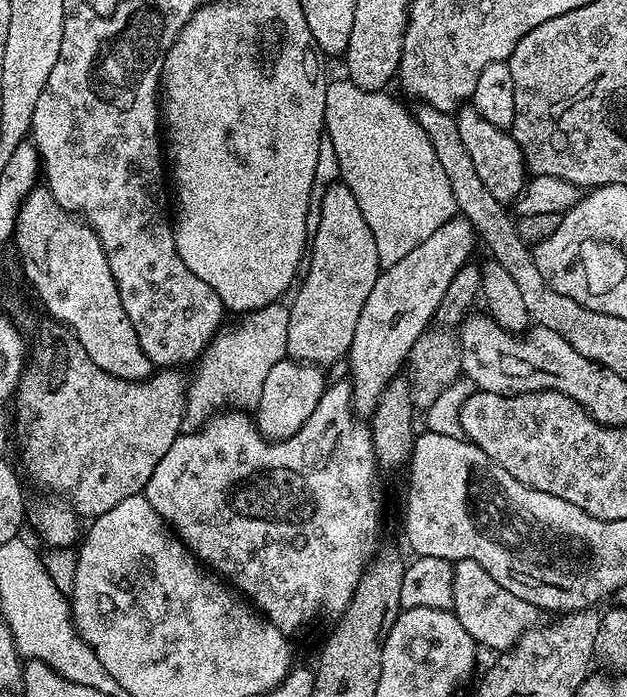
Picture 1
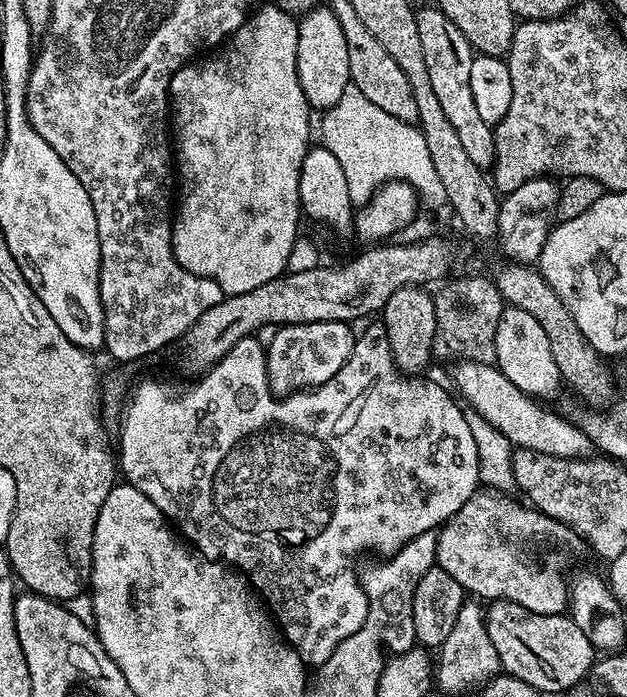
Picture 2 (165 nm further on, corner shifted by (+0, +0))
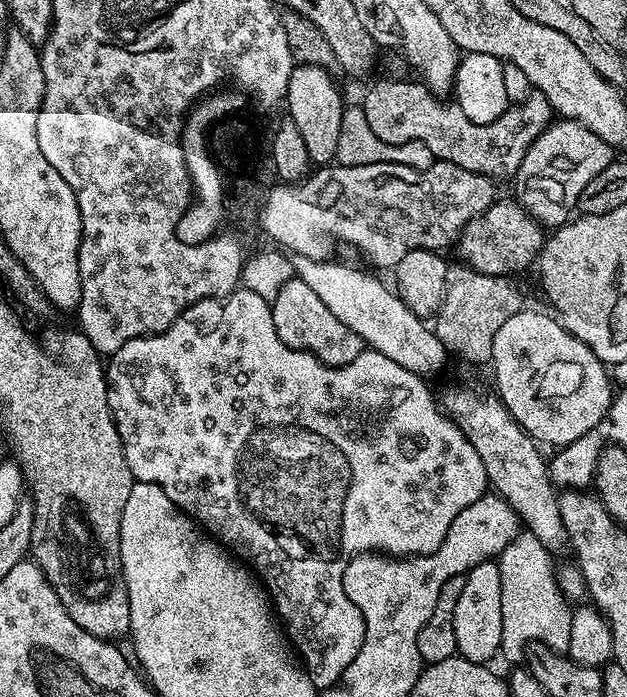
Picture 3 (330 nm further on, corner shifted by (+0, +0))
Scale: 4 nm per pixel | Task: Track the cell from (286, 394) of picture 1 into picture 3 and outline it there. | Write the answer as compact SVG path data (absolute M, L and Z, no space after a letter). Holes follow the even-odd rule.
M293 278L282 286L282 290L271 300L272 317L274 318L274 330L278 330L278 338L286 342L286 346L297 348L303 352L313 352L324 364L329 364L332 368L341 368L358 354L366 351L366 345L350 326L345 326L343 322L338 322L334 314L330 314L330 309L322 303L322 298L306 286L306 282Z

